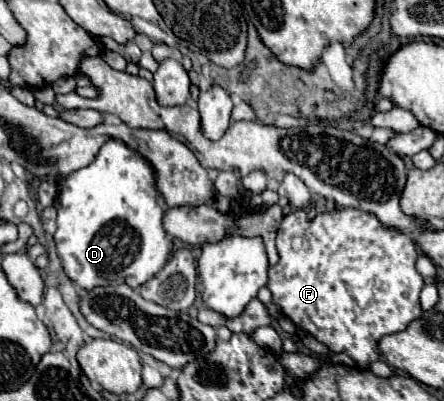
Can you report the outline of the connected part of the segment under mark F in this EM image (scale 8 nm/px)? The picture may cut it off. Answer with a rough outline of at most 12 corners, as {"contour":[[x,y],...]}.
{"contour":[[289,212],[273,304],[361,368],[423,314],[411,238]]}

